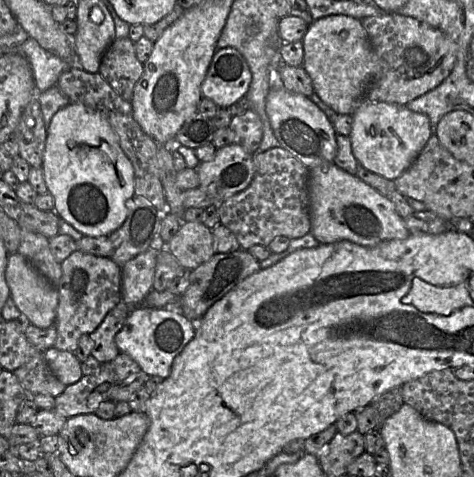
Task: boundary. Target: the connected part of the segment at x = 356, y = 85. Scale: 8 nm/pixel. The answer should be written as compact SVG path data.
M345 15L314 20L302 42L302 67L311 77L314 93L337 114L353 115L366 101L367 91L377 75L377 55L360 20Z

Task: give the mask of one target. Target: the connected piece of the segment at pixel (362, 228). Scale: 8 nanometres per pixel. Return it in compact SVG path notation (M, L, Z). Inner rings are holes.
M333 162L324 163L309 171L310 233L319 244L349 241L364 247L375 247L393 240L404 240L410 235L404 219L399 216L393 202L375 189L353 176Z

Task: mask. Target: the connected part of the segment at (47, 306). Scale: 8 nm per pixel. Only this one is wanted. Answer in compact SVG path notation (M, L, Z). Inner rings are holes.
M19 253L10 254L5 271L10 298L26 321L38 328L54 324L58 290Z

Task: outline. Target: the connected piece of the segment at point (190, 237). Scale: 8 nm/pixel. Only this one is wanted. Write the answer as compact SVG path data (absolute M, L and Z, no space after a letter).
M185 221L167 243L166 250L189 271L206 263L216 254L211 229L202 223Z

